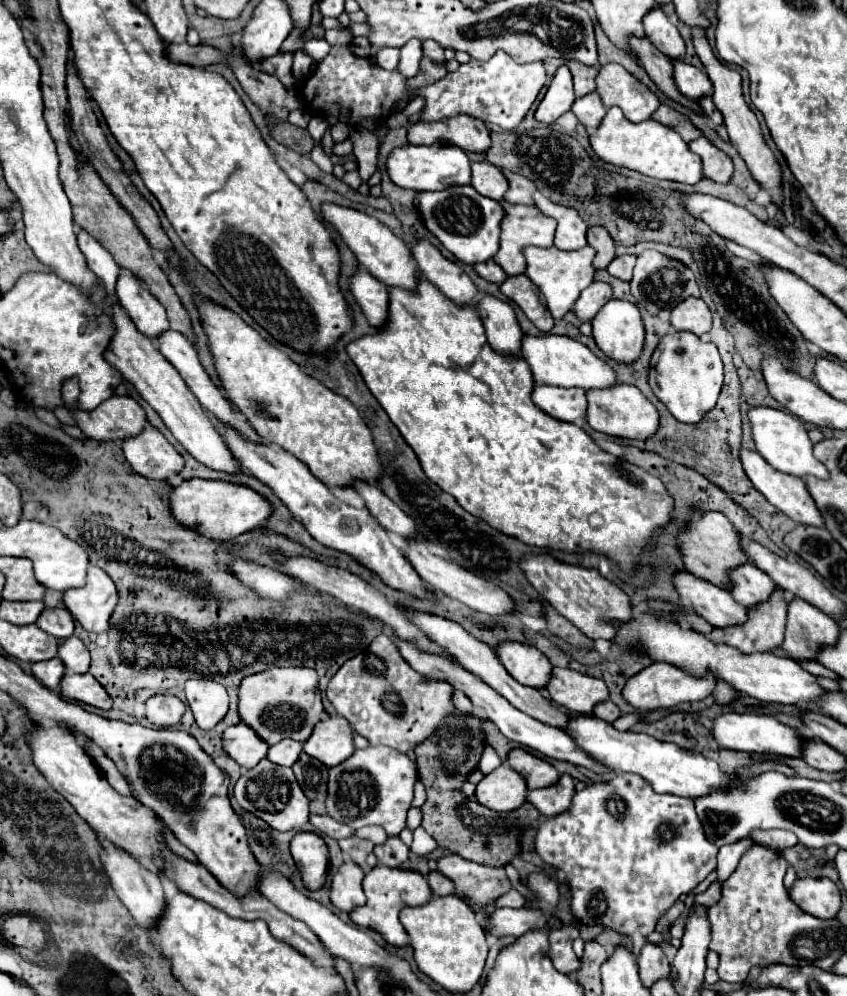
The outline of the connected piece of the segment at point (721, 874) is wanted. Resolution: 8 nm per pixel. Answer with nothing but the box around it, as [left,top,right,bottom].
[718,839,756,881]

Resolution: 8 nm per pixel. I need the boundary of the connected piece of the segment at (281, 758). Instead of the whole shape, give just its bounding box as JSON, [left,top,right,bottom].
[268,739,302,767]

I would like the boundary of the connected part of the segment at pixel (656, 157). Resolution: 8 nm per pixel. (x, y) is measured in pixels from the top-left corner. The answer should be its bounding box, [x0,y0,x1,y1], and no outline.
[590,107,702,185]

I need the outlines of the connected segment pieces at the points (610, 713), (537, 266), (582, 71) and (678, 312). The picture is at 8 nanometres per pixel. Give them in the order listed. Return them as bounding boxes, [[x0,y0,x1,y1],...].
[[594,699,620,723],[524,245,596,319],[568,61,598,97],[670,297,712,337]]

